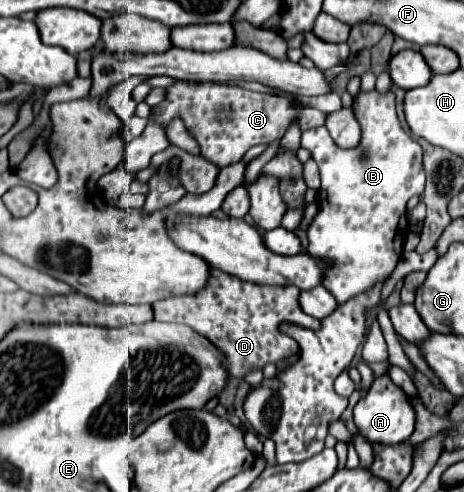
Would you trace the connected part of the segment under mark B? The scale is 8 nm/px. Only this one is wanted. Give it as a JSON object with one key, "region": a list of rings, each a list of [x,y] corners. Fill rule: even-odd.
{"region":[[[360,90],[352,102],[354,116],[362,128],[362,138],[356,148],[340,148],[330,138],[326,126],[308,128],[302,132],[300,146],[312,152],[322,176],[322,186],[318,190],[318,214],[308,226],[308,252],[312,256],[322,256],[334,260],[334,268],[328,270],[322,286],[328,288],[338,304],[346,302],[354,294],[368,290],[376,280],[384,280],[396,268],[402,244],[408,234],[406,220],[406,202],[412,196],[420,196],[424,190],[424,166],[422,166],[422,148],[414,142],[400,126],[396,116],[396,96],[392,90],[380,94],[378,90],[364,92]]]}

